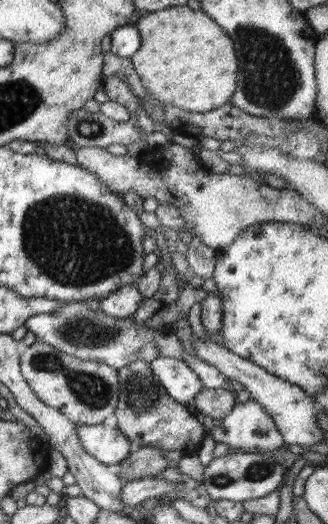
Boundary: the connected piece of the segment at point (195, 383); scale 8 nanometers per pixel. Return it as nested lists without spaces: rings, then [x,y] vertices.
[[[161,356],[154,358],[149,366],[171,398],[184,405],[191,406],[194,396],[203,388],[201,380],[185,361]]]

